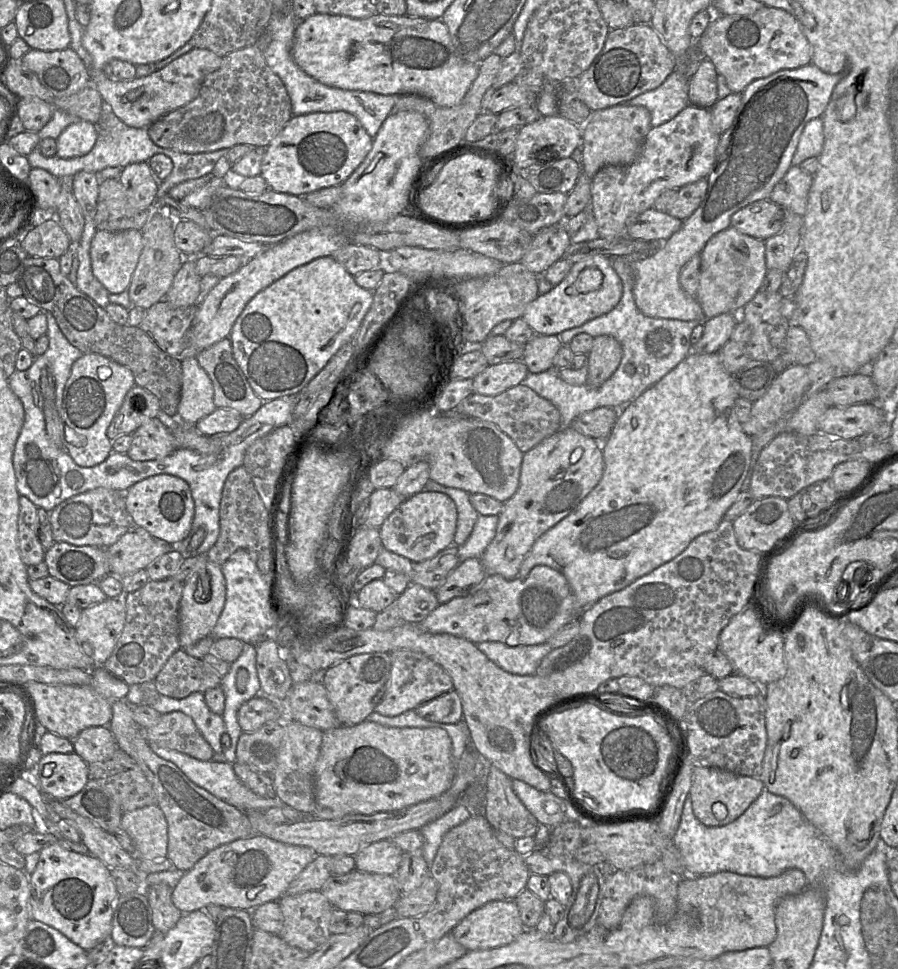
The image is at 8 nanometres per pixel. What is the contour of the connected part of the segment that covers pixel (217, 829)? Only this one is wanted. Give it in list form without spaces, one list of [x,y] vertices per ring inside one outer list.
[[[114,700],[109,729],[120,749],[141,768],[150,782],[168,826],[167,858],[173,868],[190,870],[202,857],[216,847],[237,839],[252,836],[253,828],[246,813],[228,804],[206,789],[192,782],[179,767],[155,754],[134,721],[125,700]]]

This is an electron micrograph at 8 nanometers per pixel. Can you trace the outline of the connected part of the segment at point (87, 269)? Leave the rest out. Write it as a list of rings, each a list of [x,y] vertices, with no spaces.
[[[94,221],[84,223],[83,233],[79,243],[75,245],[72,267],[67,277],[71,283],[92,298],[100,307],[105,308],[109,303],[113,303],[128,310],[133,307],[128,291],[110,294],[93,275],[90,248],[96,232]]]

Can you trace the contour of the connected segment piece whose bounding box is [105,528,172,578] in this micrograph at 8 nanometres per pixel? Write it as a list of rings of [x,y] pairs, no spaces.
[[[132,528],[105,548],[109,574],[118,578],[145,570],[152,562],[171,550],[171,544],[156,539],[143,529]]]

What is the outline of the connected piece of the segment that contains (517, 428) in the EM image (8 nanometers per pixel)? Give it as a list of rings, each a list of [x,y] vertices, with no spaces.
[[[522,383],[495,396],[472,393],[462,400],[454,411],[462,416],[495,424],[513,440],[522,453],[529,451],[561,429],[559,410],[550,401],[539,396],[534,390]]]

